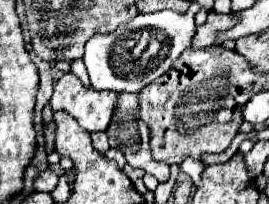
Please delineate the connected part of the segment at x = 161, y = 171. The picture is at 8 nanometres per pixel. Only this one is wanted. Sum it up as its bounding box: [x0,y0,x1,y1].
[107,94,169,182]

